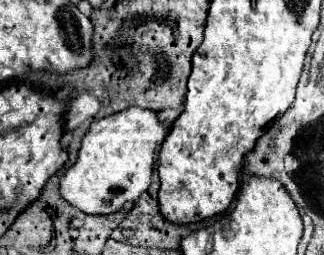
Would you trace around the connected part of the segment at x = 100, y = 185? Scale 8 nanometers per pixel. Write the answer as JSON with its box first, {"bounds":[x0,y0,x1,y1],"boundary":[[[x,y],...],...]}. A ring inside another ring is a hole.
{"bounds":[60,106,170,214],"boundary":[[[136,106],[94,120],[88,134],[82,138],[76,164],[60,180],[62,196],[86,214],[114,214],[126,202],[136,202],[150,186],[156,150],[168,132],[170,128],[158,118],[158,112]]]}

